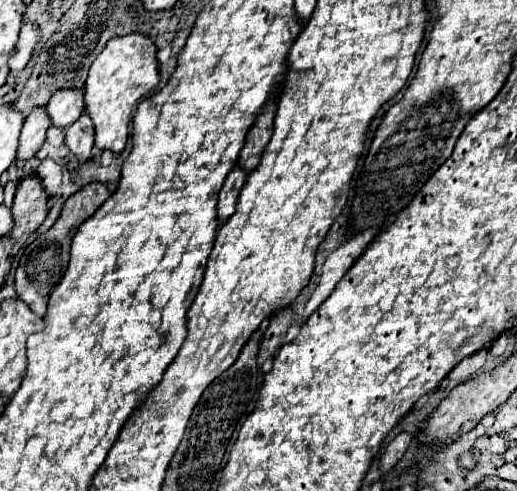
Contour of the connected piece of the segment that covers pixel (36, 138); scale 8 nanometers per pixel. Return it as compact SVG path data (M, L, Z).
M40 108L26 118L24 128L20 132L20 146L16 150L16 160L30 160L32 156L36 156L36 152L46 140L48 126L50 126L50 118L46 114L46 108Z

